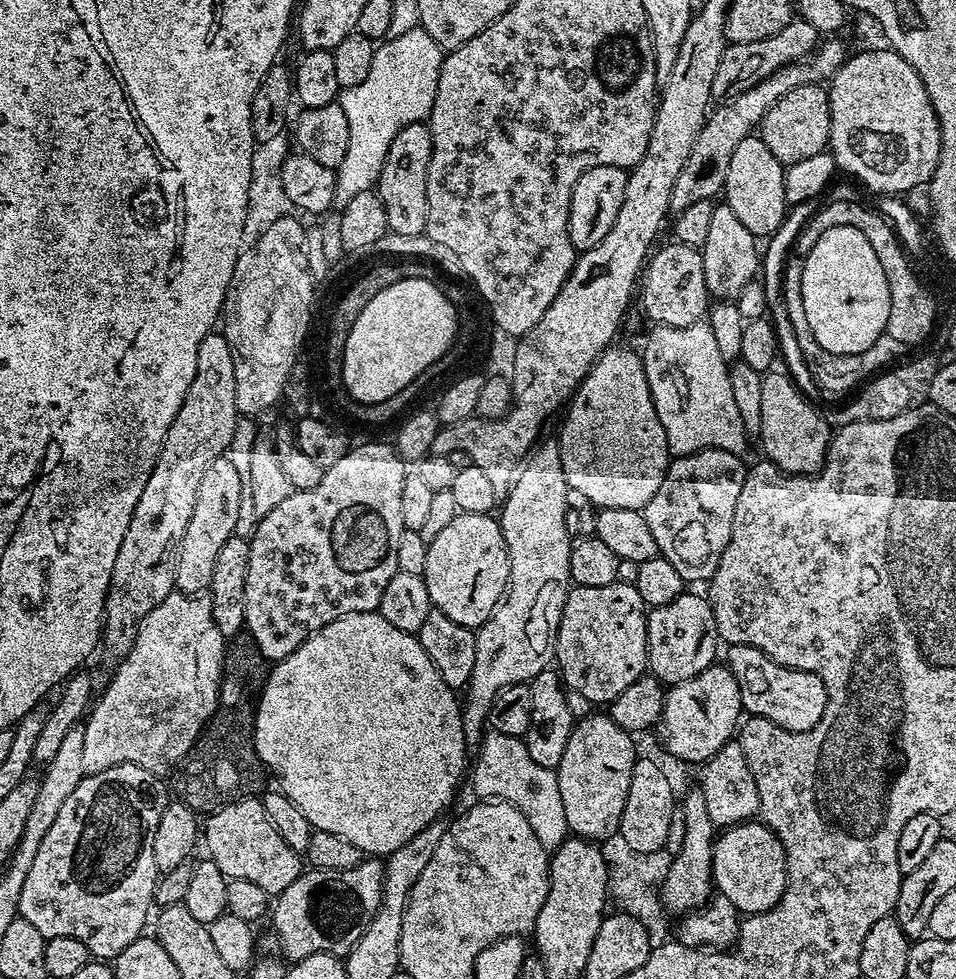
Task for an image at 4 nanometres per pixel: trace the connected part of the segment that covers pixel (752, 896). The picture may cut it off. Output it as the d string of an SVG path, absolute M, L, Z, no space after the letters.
M745 822L723 829L712 846L712 879L719 895L725 896L741 913L765 912L780 901L784 884L788 881L788 864L784 861L784 848L780 839L763 822Z

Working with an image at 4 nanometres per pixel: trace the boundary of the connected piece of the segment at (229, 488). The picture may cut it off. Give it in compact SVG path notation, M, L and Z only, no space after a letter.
M227 455L214 458L214 462L206 466L202 482L198 482L198 498L194 498L194 514L190 514L186 534L175 549L175 591L187 596L199 596L211 589L214 561L218 559L218 550L222 550L222 545L236 535L242 486L245 482L242 478L238 478L238 469L234 467L234 462L228 460Z

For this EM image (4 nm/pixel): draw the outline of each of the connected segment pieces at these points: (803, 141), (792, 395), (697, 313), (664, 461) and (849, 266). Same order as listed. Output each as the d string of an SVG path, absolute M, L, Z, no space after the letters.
M803 84L778 98L778 102L764 112L758 125L758 135L766 150L770 150L780 164L787 166L825 151L829 147L831 125L828 88L820 84Z
M769 371L761 379L762 420L758 439L764 443L763 455L783 472L815 474L819 472L828 454L830 425L823 415L819 416L804 401L802 393L782 373L776 371Z
M671 242L665 248L657 247L649 255L646 267L642 272L642 286L644 282L644 312L656 326L666 328L681 328L703 321L710 307L710 293L706 286L704 273L704 253L700 248L691 248L689 244Z
M609 346L586 374L584 381L572 394L567 405L568 417L560 428L558 443L560 461L566 474L566 482L573 493L585 496L597 509L632 508L643 509L654 498L670 463L668 439L662 422L656 413L648 379L644 376L644 361L639 351Z
M834 226L814 242L813 248L803 261L798 304L802 314L804 310L803 323L810 326L812 337L816 339L818 346L835 356L862 354L870 350L876 339L885 335L890 313L890 289L885 271L882 270L881 263L878 262L877 255L865 235L852 226Z

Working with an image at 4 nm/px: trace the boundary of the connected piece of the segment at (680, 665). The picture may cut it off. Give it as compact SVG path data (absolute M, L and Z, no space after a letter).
M682 594L665 604L655 605L648 612L648 666L647 671L661 684L671 686L702 674L717 659L716 623L712 605L703 595L688 596Z

